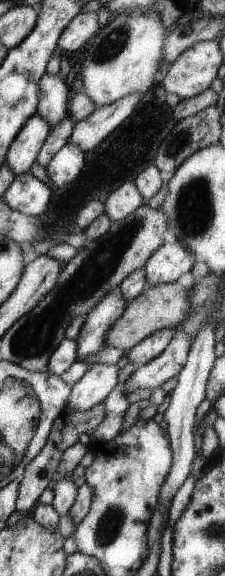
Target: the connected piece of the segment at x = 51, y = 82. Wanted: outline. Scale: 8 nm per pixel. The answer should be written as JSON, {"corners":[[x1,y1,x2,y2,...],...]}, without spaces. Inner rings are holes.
{"corners":[[44,72,38,81,35,113,45,118,50,126,67,116,69,79,62,78,59,72,51,75]]}

